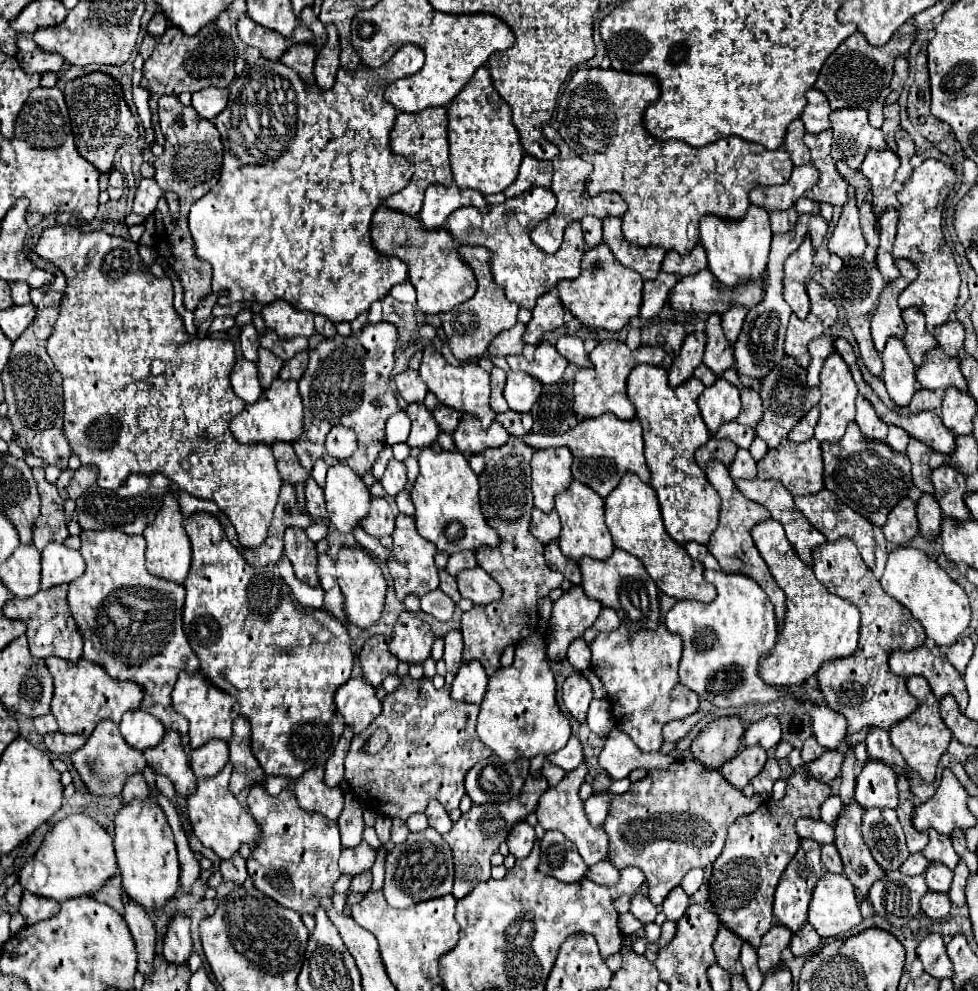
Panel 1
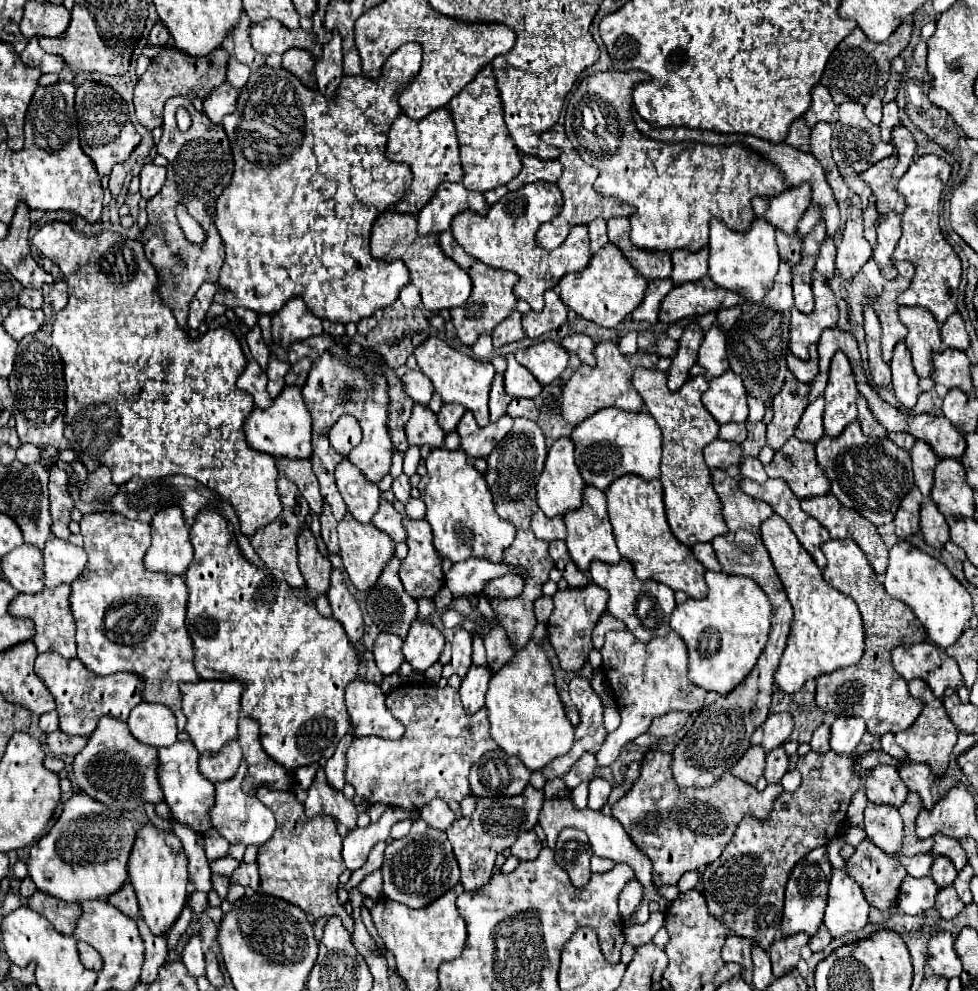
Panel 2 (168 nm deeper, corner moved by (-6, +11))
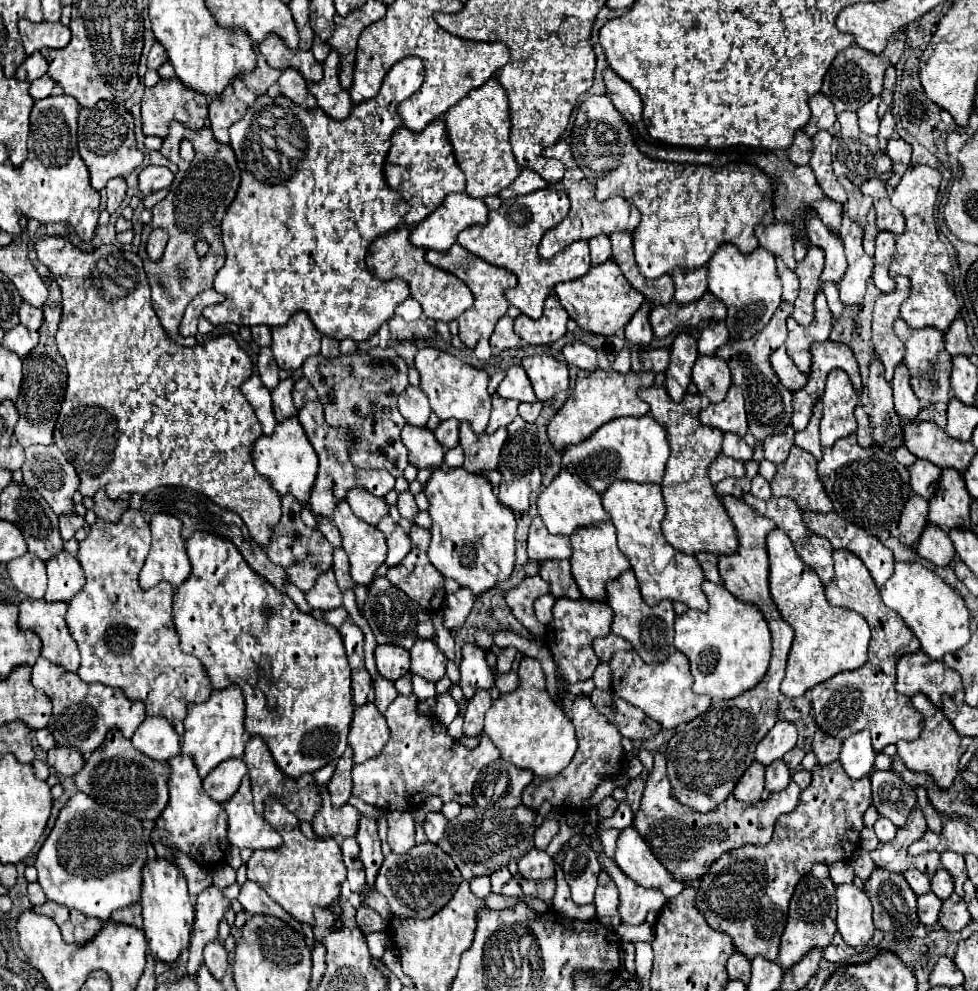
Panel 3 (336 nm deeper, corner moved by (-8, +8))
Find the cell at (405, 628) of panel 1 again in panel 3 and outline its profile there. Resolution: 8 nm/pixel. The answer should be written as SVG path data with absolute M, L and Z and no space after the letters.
M417 640L411 648L411 672L429 682L439 682L445 676L447 658L431 640Z

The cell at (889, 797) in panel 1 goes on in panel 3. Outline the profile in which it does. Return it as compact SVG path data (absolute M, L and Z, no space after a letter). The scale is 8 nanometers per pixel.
M879 772L871 774L873 786L873 806L885 818L889 818L897 828L901 828L909 812L917 806L915 788L903 782L897 772Z

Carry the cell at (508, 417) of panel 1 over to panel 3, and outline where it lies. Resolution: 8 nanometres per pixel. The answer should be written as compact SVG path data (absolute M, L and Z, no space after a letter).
M523 402L523 404L519 404L519 416L521 416L523 420L527 420L527 422L535 422L535 418L537 418L539 412L541 412L541 408L543 408L541 402L533 402L533 404Z

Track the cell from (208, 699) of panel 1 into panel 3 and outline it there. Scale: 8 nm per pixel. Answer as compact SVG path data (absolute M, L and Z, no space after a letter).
M229 686L225 690L213 690L209 700L203 704L191 704L185 718L185 734L181 742L181 752L189 754L197 766L201 778L205 778L217 764L229 758L241 758L247 738L243 738L245 728L245 700L239 686Z

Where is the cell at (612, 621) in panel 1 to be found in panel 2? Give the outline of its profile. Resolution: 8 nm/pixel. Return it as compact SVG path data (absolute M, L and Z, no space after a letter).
M605 611L605 613L601 615L601 619L597 621L595 629L593 629L593 645L595 645L597 649L601 649L601 645L603 645L603 635L605 635L607 631L611 631L611 629L623 631L623 629L625 629L625 623L617 621L617 617L613 617L613 615L609 615L609 613Z

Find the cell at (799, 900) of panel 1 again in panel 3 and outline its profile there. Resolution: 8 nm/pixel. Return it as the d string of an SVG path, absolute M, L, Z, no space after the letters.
M817 864L807 876L801 878L801 882L795 888L795 894L791 898L791 916L787 918L785 932L781 936L781 948L779 948L779 962L781 968L791 968L797 964L809 950L813 948L827 948L837 934L835 924L835 884L829 878L829 868L823 864Z

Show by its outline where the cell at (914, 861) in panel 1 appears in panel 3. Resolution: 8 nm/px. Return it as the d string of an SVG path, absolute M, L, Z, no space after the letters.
M911 868L911 870L907 870L903 876L905 876L905 880L907 880L909 888L911 888L913 892L917 892L917 896L921 896L921 894L927 894L927 892L929 892L929 878L927 878L925 874L921 874L919 870Z

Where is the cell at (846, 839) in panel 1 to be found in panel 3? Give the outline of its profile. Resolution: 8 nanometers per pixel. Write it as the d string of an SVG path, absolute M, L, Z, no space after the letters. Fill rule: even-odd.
M875 868L873 876L865 882L865 892L873 904L875 928L885 934L893 934L895 942L909 942L915 936L915 928L919 926L919 918L917 918L917 896L915 896L915 892L911 892L903 874L893 874L883 868ZM899 900L903 900L903 906L893 906Z

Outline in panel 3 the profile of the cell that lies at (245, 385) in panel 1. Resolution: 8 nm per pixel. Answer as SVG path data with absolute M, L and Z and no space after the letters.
M253 374L241 386L241 392L245 394L249 404L253 406L255 416L259 418L265 436L271 436L275 426L277 426L277 420L275 420L275 414L273 414L273 406L271 406L271 392L263 386L263 382L261 382L261 378L257 374Z

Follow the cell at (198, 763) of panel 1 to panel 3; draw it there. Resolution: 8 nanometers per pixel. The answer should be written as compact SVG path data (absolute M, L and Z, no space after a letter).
M231 758L231 760L225 760L223 764L219 764L219 768L215 768L215 772L205 776L203 788L209 798L215 798L215 802L225 802L237 792L241 778L245 774L247 774L247 766L243 764L243 760Z

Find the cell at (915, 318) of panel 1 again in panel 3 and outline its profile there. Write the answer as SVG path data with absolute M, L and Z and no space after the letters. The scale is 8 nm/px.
M901 318L893 324L895 336L905 344L905 366L911 376L911 386L917 398L951 398L951 356L943 348L943 334L935 328L911 330Z

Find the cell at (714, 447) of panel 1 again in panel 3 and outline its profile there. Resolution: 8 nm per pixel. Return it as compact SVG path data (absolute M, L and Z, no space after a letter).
M721 454L719 460L715 460L715 462L711 464L711 468L709 468L709 478L711 478L713 484L717 484L717 482L721 482L723 478L729 478L729 476L733 476L733 478L743 478L743 476L745 476L745 466L743 466L743 462L735 460L735 458L727 458L727 456Z

